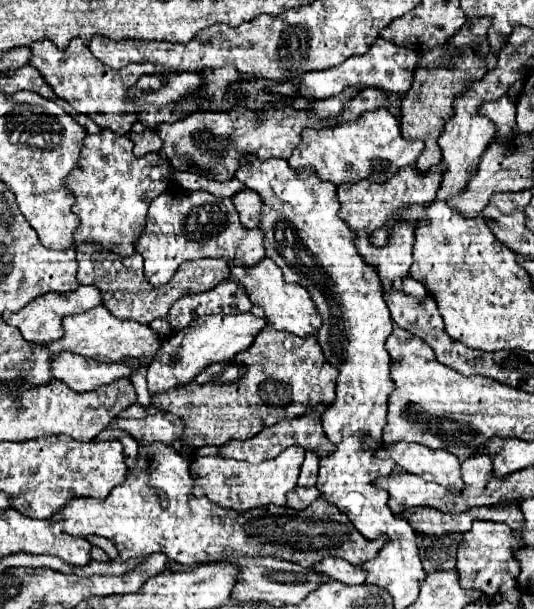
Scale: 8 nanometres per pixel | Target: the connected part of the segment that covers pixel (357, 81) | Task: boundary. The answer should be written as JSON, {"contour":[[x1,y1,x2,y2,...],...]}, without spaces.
{"contour":[[379,38,367,54,363,56,351,56,347,58,343,64,339,64,339,68,327,68,327,72,309,72,301,76,299,82,299,90,297,94,303,94,305,98,331,98,341,94,345,88,349,86,357,86,357,88,379,88,383,92,393,92,393,94,405,94,411,88,413,82,413,72,415,66,419,62,417,52,407,50,407,48,399,48,383,38]]}

